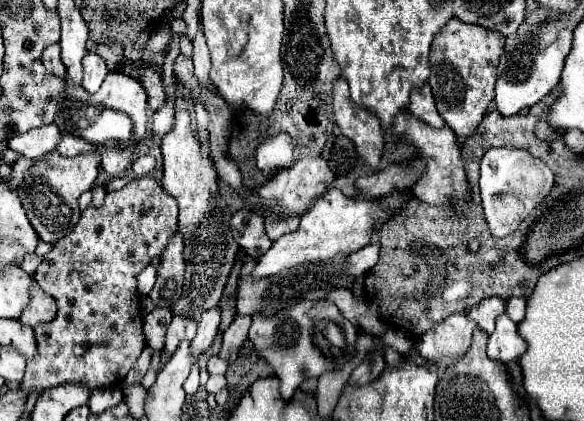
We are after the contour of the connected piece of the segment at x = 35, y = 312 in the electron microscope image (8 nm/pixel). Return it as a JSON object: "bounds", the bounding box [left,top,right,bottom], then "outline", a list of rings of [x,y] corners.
{"bounds":[19,281,55,329],"outline":[[[33,281],[31,301],[19,321],[33,329],[33,327],[37,327],[37,323],[51,321],[53,315],[55,315],[55,301],[49,295],[45,295],[45,291],[41,291],[41,287],[37,287],[37,281]]]}

